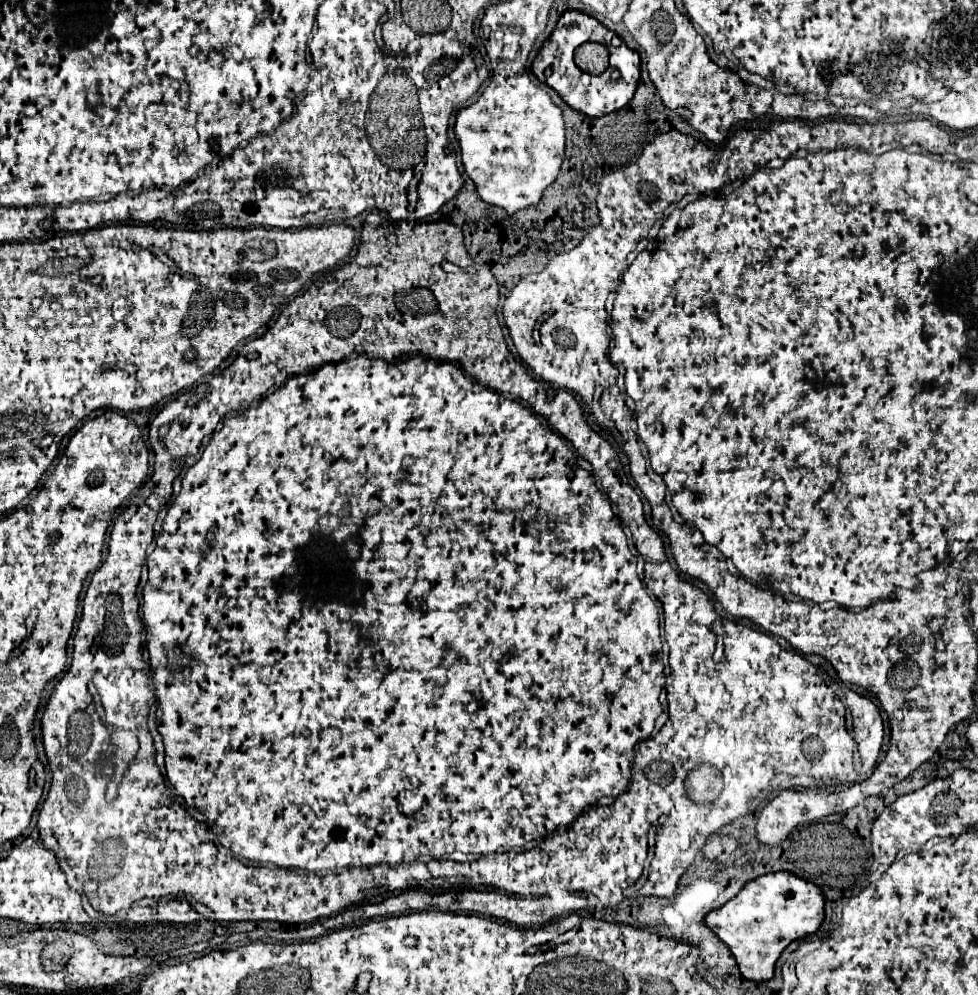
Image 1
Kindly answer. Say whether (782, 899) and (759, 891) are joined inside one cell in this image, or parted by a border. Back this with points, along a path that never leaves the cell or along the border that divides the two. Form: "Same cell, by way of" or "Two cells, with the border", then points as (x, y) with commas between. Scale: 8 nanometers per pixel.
Same cell, by way of (771, 897)

